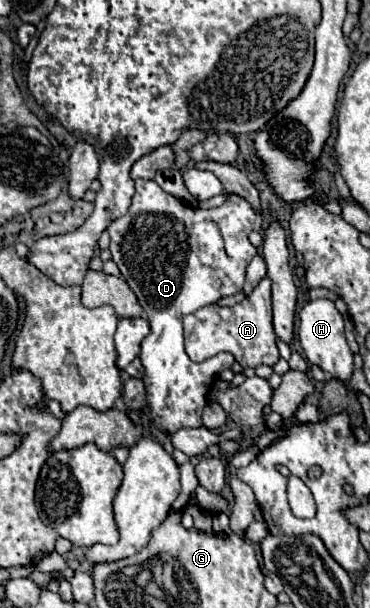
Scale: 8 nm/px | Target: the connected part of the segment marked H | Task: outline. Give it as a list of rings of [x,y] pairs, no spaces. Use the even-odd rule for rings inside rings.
[[[313,300],[307,302],[301,310],[301,324],[299,324],[299,340],[301,348],[305,352],[305,358],[311,364],[317,364],[327,376],[337,378],[345,384],[349,384],[351,374],[353,374],[353,356],[345,340],[343,332],[343,318],[337,312],[335,304],[331,300]]]

